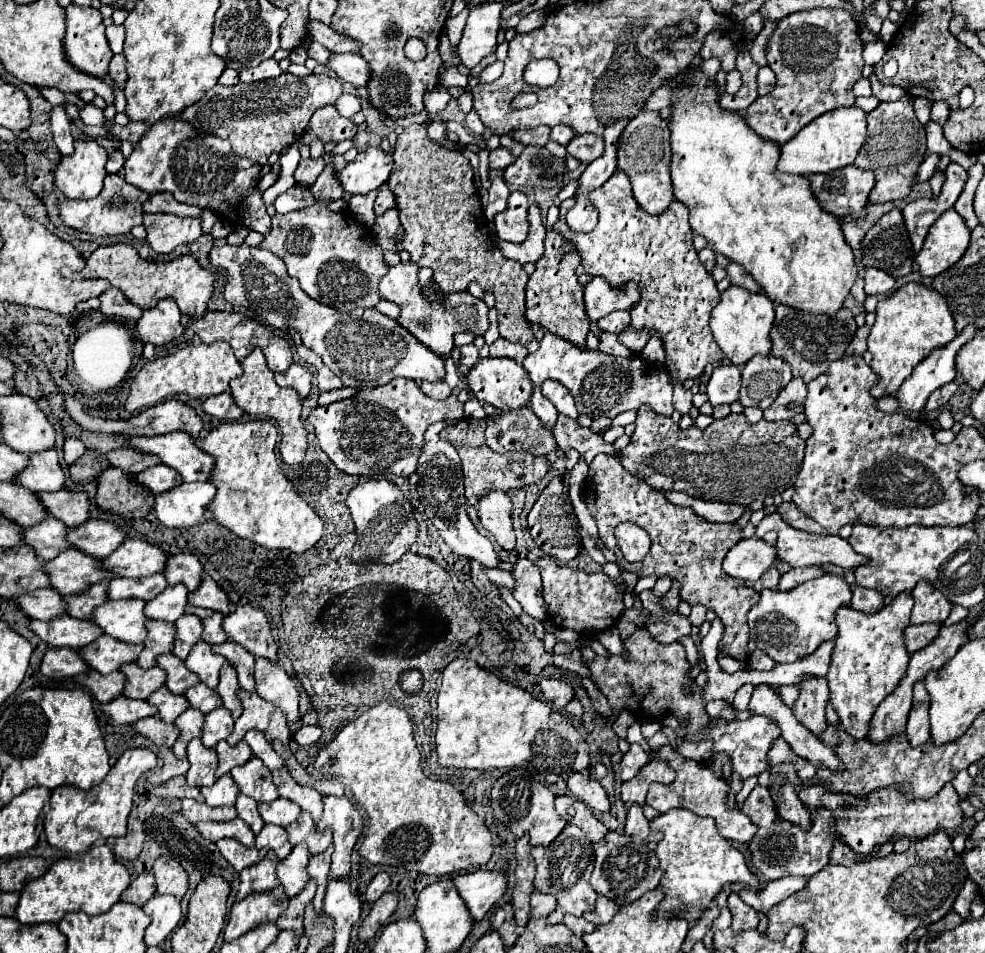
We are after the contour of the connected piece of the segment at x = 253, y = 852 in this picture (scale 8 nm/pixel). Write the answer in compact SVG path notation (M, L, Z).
M220 839L216 845L218 845L222 857L224 857L236 871L242 871L242 869L246 869L248 865L254 865L256 861L264 859L264 855L266 855L266 851L268 851L268 849L246 847L246 845L242 845L240 841L236 841L236 839Z

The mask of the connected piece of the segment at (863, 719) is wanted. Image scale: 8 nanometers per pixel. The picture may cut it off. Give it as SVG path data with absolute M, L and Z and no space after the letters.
M904 591L898 593L890 605L880 609L880 613L866 615L848 607L836 615L840 637L836 637L826 681L830 687L830 705L838 713L844 731L856 741L866 739L876 707L898 687L908 669L910 653L904 643L904 629L910 625L912 605L912 595Z

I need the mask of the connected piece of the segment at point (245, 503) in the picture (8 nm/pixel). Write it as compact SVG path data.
M248 421L248 423L222 423L218 429L210 431L206 439L196 439L196 445L214 459L210 473L210 483L216 485L216 497L206 507L212 519L234 535L254 541L266 549L288 549L292 553L306 553L312 549L324 533L322 519L312 511L312 507L294 491L292 483L282 473L274 447L278 431L270 421Z

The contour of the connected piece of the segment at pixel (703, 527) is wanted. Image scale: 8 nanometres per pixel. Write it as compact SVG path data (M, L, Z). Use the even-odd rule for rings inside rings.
M596 455L590 463L588 477L584 481L584 503L594 517L600 539L606 543L608 549L612 549L618 555L620 569L632 571L638 577L656 575L656 577L670 577L680 583L680 599L690 605L704 605L706 609L712 609L716 617L724 623L724 635L720 641L720 651L726 651L726 655L748 661L748 611L752 605L758 603L760 593L746 587L744 581L728 577L722 571L722 561L726 553L742 539L742 529L736 523L710 523L700 519L690 507L674 507L666 501L662 493L652 489L648 483L640 481L632 473L628 473L620 461L608 455ZM632 521L638 527L642 527L650 535L650 551L648 555L638 563L628 563L620 557L620 549L614 539L614 527L618 523Z

